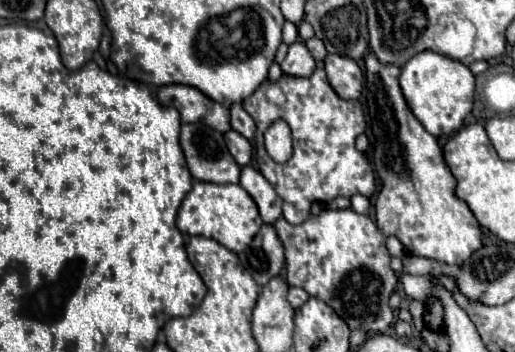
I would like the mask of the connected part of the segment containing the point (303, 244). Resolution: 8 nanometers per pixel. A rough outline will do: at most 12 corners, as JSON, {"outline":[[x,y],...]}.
{"outline":[[368,215],[282,217],[286,283],[384,333],[398,279]]}

